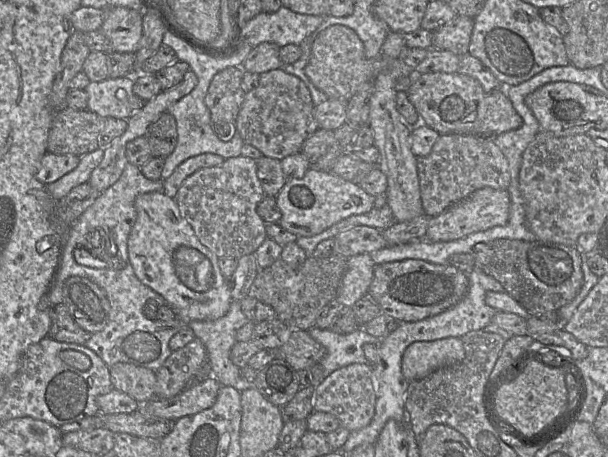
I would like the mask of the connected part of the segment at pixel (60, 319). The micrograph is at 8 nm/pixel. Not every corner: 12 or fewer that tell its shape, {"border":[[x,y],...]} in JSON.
{"border":[[67,308],[51,309],[48,337],[85,344],[91,334],[77,325]]}

